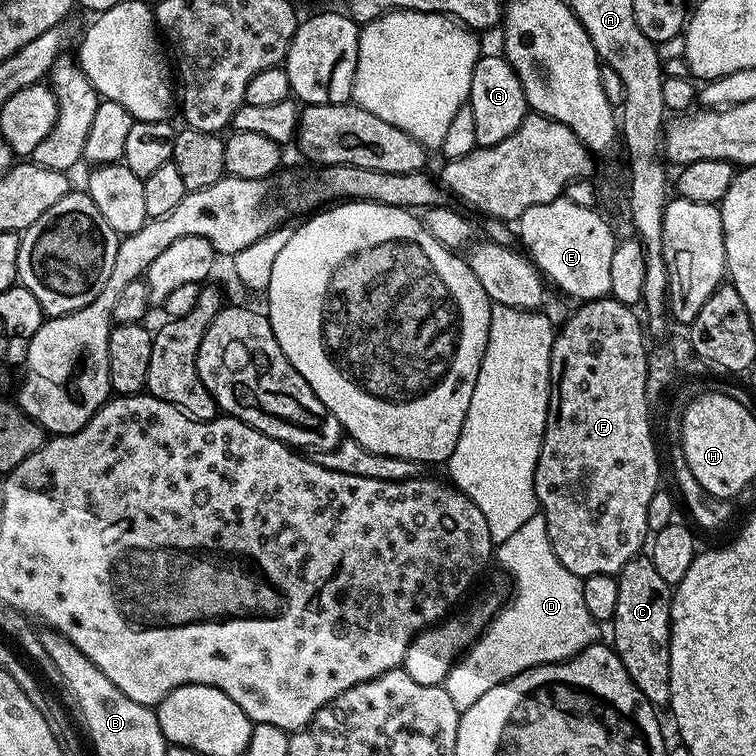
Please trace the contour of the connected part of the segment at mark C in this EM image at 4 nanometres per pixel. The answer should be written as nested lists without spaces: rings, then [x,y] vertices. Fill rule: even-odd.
[[[647,555],[636,556],[616,576],[618,606],[614,609],[611,647],[615,648],[626,674],[653,706],[670,701],[670,638],[672,637],[673,589],[654,570]]]

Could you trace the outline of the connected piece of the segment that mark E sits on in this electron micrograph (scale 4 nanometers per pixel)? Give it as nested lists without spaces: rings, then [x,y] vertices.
[[[561,198],[542,202],[542,206],[530,206],[514,224],[518,240],[524,243],[523,251],[540,275],[551,287],[553,284],[558,291],[573,296],[576,302],[602,300],[610,293],[610,262],[618,236],[598,213],[596,208],[578,206]]]

